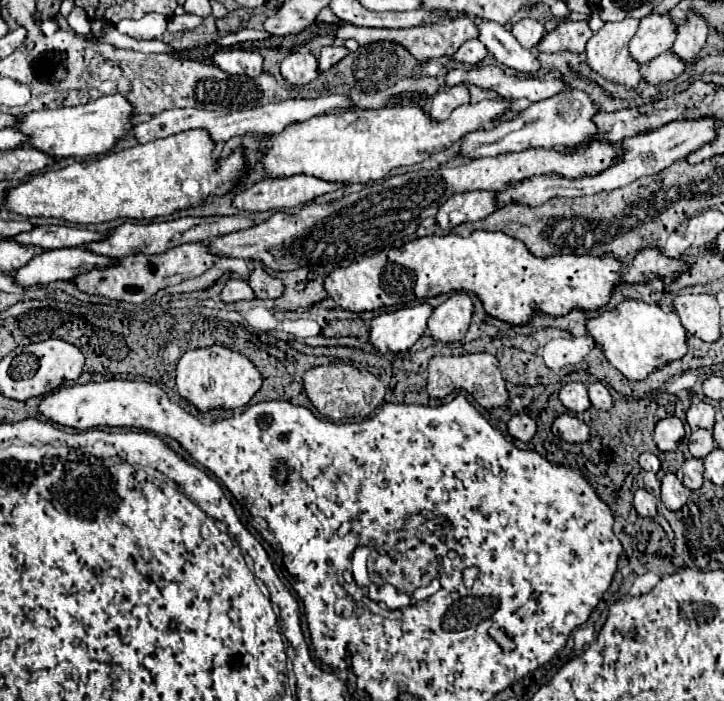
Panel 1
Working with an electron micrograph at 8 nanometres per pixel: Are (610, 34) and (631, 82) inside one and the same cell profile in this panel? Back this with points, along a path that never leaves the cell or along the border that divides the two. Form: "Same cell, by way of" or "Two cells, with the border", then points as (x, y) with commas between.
Same cell, by way of (611, 66)

